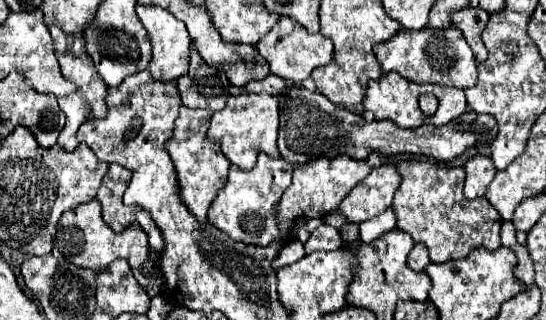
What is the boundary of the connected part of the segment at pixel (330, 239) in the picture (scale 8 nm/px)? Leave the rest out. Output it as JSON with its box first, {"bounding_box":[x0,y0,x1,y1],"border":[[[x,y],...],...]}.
{"bounding_box":[305,224,343,254],"border":[[[327,224],[313,230],[309,240],[305,242],[305,252],[307,254],[311,254],[315,250],[339,250],[339,248],[343,248],[343,238],[341,238],[337,228],[327,226]]]}

